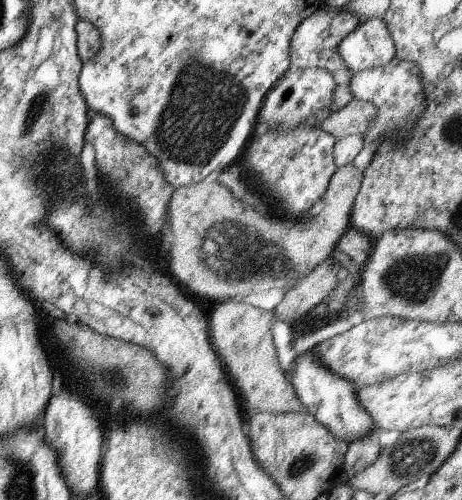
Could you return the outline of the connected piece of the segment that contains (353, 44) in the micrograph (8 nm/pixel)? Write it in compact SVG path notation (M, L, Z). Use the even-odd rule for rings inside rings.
M382 19L358 22L336 47L343 67L358 73L360 70L382 67L394 58L394 43Z

